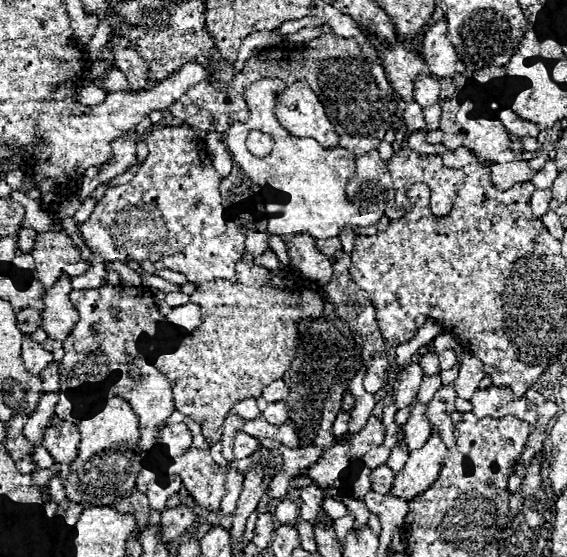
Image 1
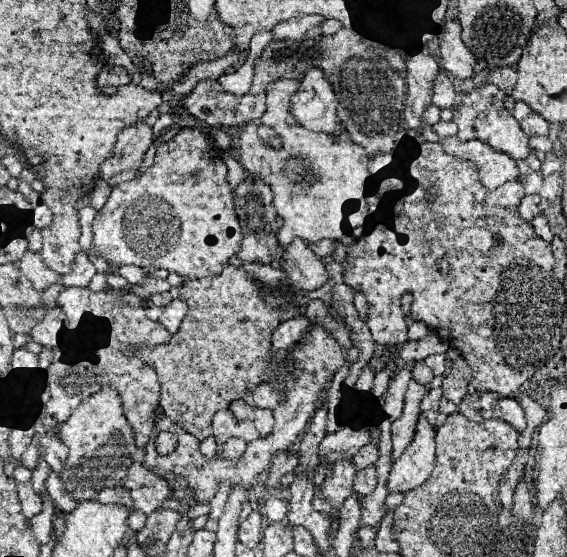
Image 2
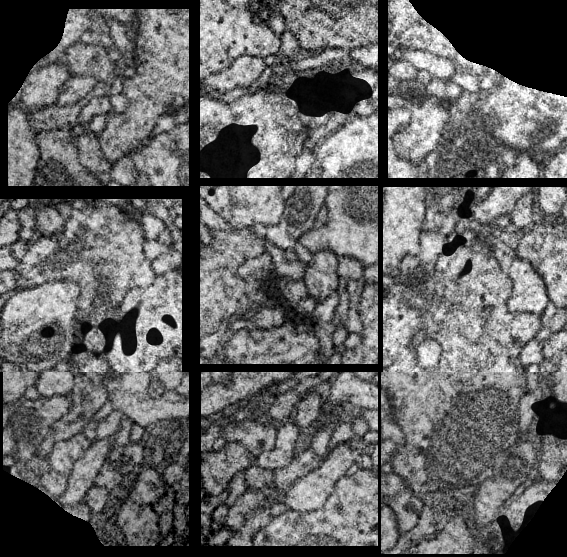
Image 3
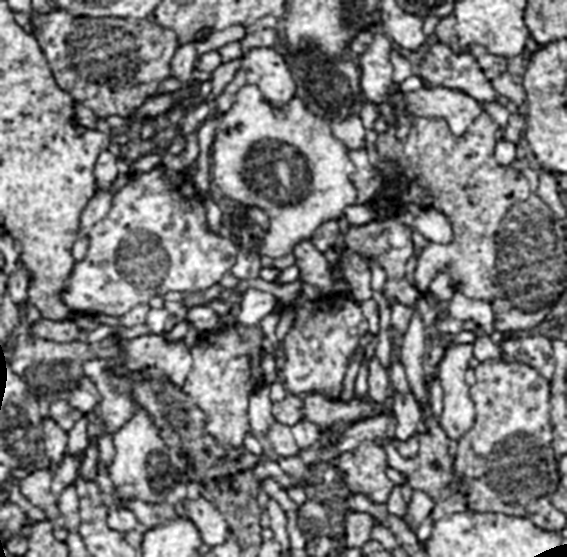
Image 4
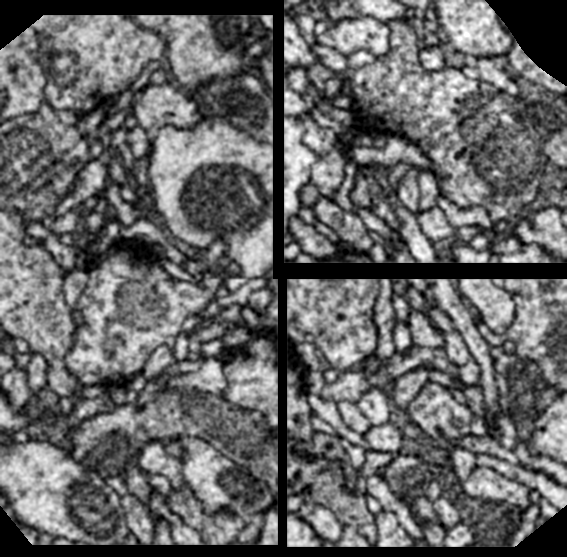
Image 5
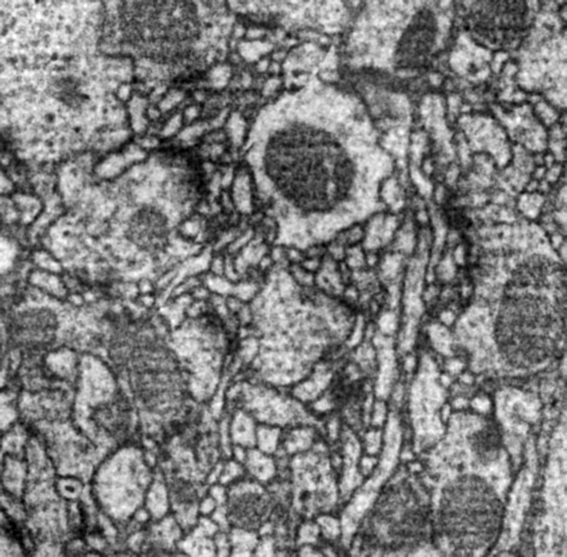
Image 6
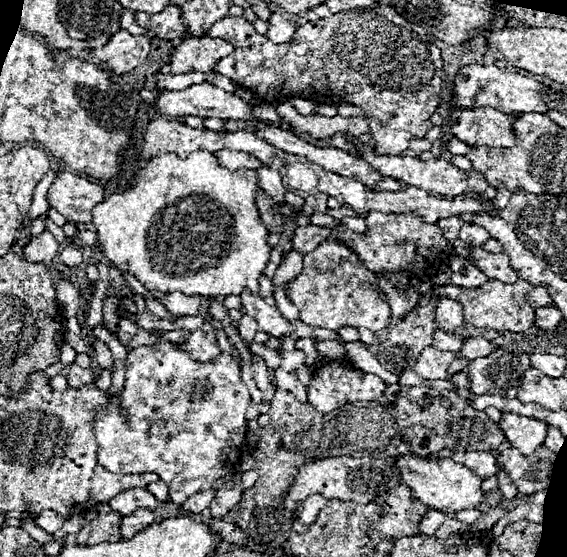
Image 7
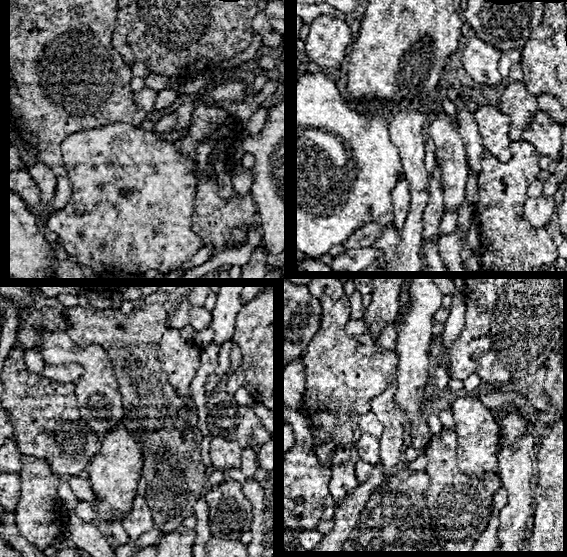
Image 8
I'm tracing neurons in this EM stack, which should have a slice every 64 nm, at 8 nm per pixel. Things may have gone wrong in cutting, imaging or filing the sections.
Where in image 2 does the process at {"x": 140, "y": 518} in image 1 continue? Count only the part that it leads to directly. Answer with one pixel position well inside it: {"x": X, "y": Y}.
{"x": 119, "y": 495}

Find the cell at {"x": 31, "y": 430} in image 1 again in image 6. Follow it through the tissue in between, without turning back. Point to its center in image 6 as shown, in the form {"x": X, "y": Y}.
{"x": 13, "y": 479}

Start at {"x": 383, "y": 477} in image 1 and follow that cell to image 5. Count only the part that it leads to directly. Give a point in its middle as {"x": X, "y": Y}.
{"x": 470, "y": 373}

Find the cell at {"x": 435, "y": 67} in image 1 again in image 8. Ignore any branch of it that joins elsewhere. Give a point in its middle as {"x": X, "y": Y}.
{"x": 482, "y": 61}

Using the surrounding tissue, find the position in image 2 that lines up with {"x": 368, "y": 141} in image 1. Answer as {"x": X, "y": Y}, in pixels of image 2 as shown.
{"x": 380, "y": 138}

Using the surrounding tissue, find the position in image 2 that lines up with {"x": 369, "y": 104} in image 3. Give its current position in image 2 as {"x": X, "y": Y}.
{"x": 258, "y": 98}

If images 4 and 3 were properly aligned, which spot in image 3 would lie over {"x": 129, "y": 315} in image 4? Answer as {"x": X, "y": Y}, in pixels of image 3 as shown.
{"x": 144, "y": 203}

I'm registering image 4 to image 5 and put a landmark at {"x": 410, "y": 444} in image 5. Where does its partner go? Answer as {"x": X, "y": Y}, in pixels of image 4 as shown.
{"x": 323, "y": 490}

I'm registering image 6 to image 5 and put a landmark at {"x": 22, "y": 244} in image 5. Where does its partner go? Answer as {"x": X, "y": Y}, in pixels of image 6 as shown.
{"x": 114, "y": 92}

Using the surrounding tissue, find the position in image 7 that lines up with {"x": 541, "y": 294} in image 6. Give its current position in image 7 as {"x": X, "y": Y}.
{"x": 367, "y": 39}

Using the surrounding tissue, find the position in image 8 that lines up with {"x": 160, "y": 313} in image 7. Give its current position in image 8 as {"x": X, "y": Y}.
{"x": 231, "y": 166}

